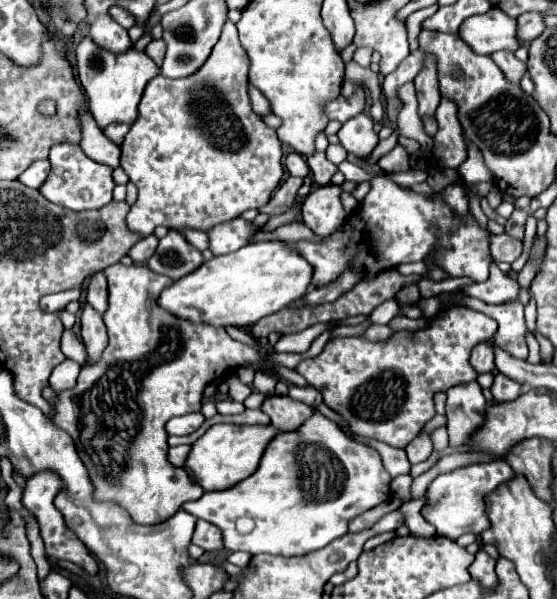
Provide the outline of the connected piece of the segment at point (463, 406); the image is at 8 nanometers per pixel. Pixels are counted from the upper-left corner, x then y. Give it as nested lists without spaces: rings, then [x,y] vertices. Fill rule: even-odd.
[[[461,382],[447,390],[447,430],[449,446],[461,446],[469,434],[481,426],[485,416],[485,396],[477,382]]]

